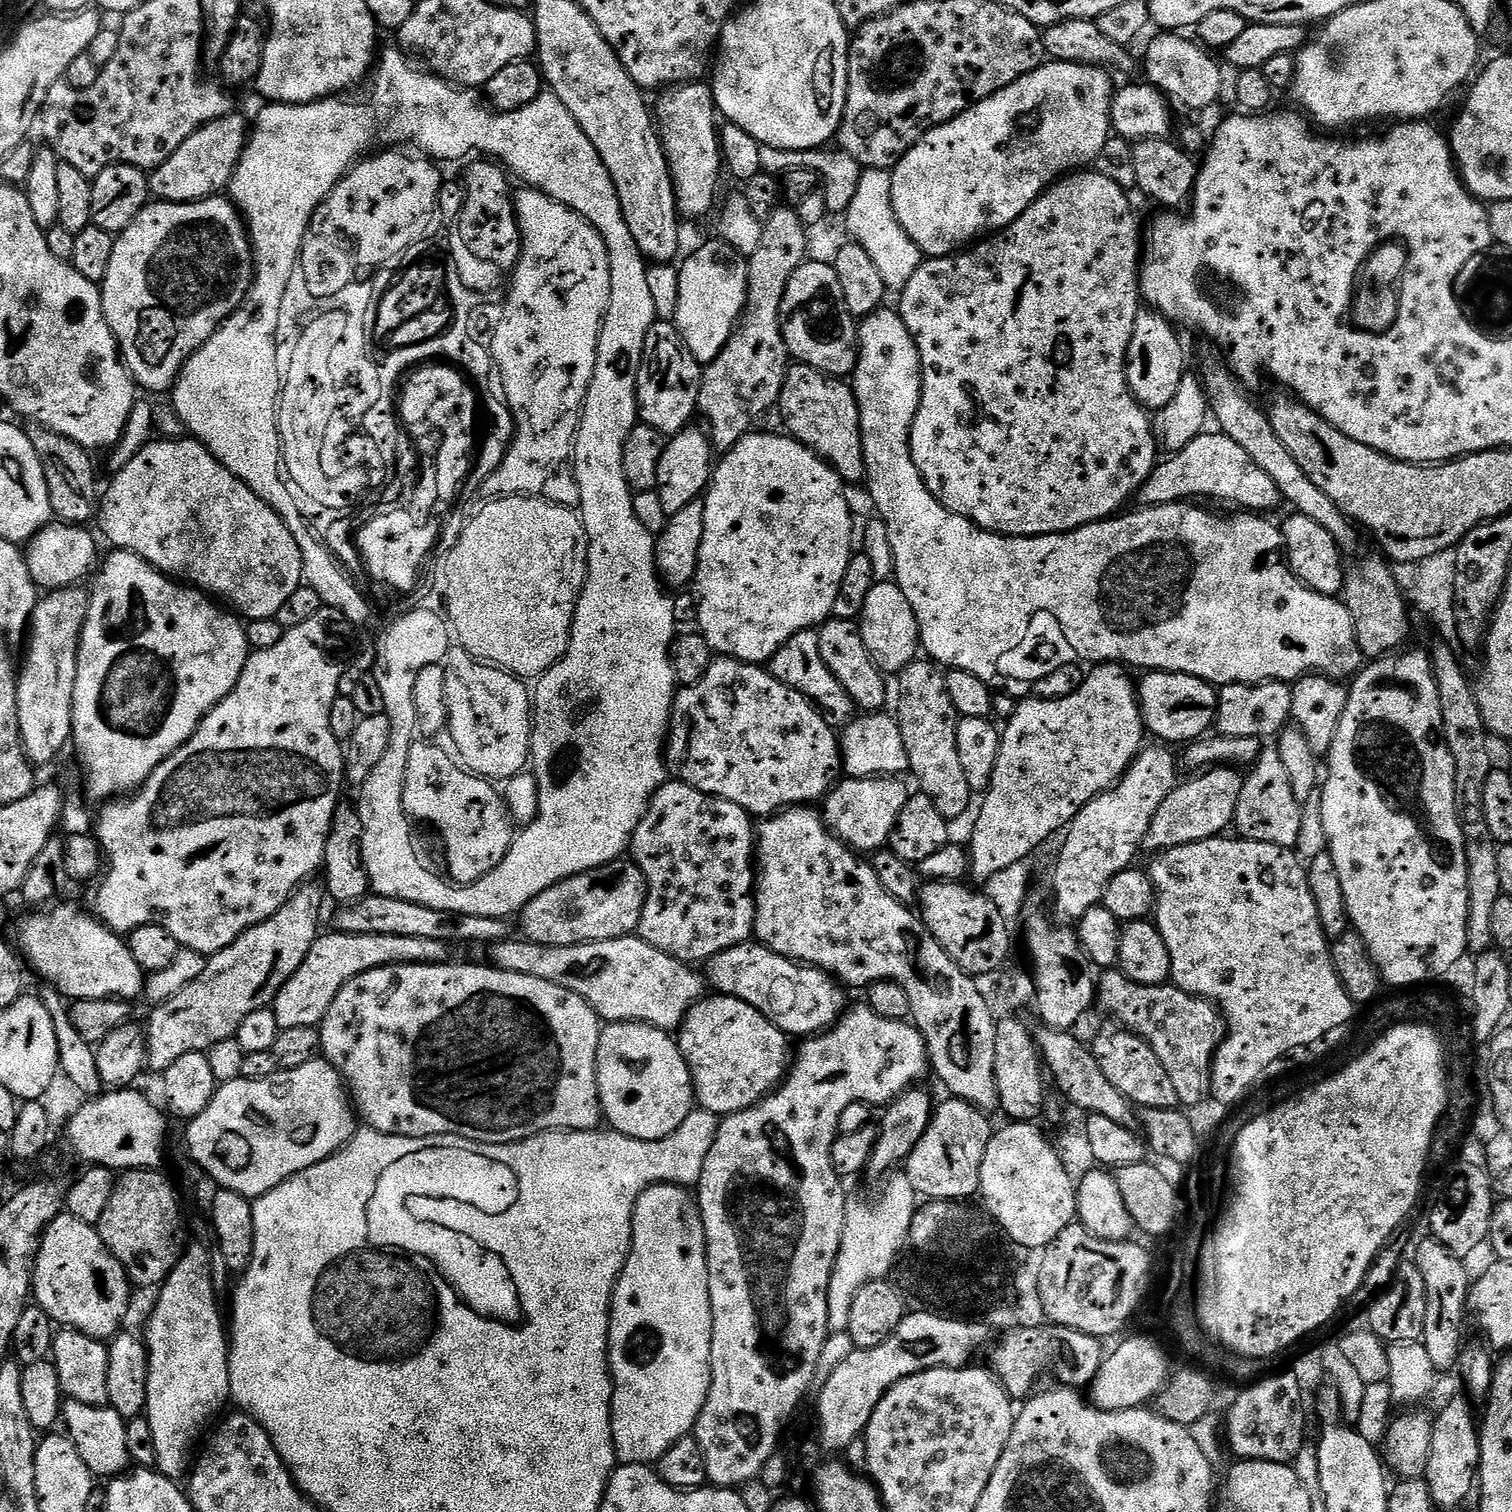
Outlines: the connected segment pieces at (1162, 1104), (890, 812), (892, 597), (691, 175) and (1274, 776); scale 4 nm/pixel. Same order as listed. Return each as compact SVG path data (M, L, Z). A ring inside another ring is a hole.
M1119 1026L1113 1027L1113 1032L1104 1032L1096 1041L1091 1041L1092 1056L1102 1066L1102 1074L1106 1074L1110 1086L1118 1090L1137 1109L1153 1108L1166 1110L1167 1108L1179 1109L1178 1089L1166 1074L1166 1066L1158 1062L1158 1054L1150 1050L1150 1046L1140 1036L1127 1031Z
M871 776L865 780L841 779L822 801L825 824L832 829L833 836L857 853L879 852L891 841L894 826L908 801L910 789L904 782L891 776Z
M878 582L870 590L866 598L866 606L862 606L862 614L858 621L862 642L866 642L866 650L870 650L870 658L885 674L899 674L913 660L917 659L920 647L920 627L914 618L914 610L910 602L906 602L906 594L894 582Z
M693 82L690 84L682 84L679 86L673 86L667 91L663 93L664 96L661 98L657 104L654 104L654 119L658 125L658 131L660 134L660 140L664 144L664 153L666 154L666 158L668 159L668 168L672 172L672 185L674 186L674 190L676 191L676 209L680 211L681 217L687 218L688 216L692 220L700 220L703 216L708 216L717 211L718 208L718 200L716 204L715 196L720 192L720 172L725 171L724 166L724 157L720 154L720 133L718 131L718 123L716 124L716 120L718 121L718 113L716 110L716 99L712 96L712 89L709 87L707 83L704 82Z
M1267 743L1260 751L1249 773L1245 775L1242 792L1233 820L1233 829L1241 838L1256 842L1268 842L1271 845L1293 849L1301 826L1301 803L1294 798L1290 778L1283 768L1282 756L1275 743Z

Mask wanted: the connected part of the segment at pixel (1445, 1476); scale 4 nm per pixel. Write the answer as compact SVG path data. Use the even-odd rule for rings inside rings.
M1465 1397L1454 1398L1432 1420L1428 1465L1423 1479L1428 1485L1433 1504L1440 1510L1458 1507L1471 1492L1473 1495L1478 1480L1480 1432L1469 1407L1471 1405Z

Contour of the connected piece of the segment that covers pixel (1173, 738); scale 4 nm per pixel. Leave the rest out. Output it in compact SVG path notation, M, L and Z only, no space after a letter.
M1159 670L1149 671L1145 676L1148 677L1138 684L1140 712L1144 716L1147 731L1160 739L1157 741L1168 746L1184 746L1201 739L1215 725L1217 689L1208 681L1190 674Z

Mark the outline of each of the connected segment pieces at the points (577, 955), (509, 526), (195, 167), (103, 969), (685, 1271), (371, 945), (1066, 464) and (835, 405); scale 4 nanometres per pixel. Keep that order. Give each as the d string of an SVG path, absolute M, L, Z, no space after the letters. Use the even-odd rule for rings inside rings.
M636 934L569 948L547 948L523 938L509 938L491 945L487 952L487 959L495 967L542 978L578 994L604 1022L649 1024L676 1030L688 1011L706 995L705 977L697 969L696 973L691 963L675 960Z
M504 496L501 500L491 500L479 510L481 512L468 525L465 523L461 527L460 537L452 542L452 547L445 555L447 558L444 564L446 584L444 600L448 606L446 614L450 623L450 632L457 643L474 659L503 668L525 682L532 682L551 670L556 665L556 661L568 653L576 603L580 601L580 592L584 588L584 581L588 578L588 535L584 529L584 522L573 509L551 504L549 500L537 500L534 496Z
M239 114L223 116L211 120L209 124L203 124L148 176L151 195L157 201L169 204L189 204L195 200L221 195L231 182L234 170L240 165L249 139L249 121L244 121Z
M59 904L52 906L57 908L33 911L36 912L33 916L21 922L18 952L26 964L28 959L29 966L44 979L43 983L57 988L69 1001L111 996L135 1001L135 996L143 993L146 974L134 962L127 943L91 911L83 912L76 904Z
M655 1184L638 1198L632 1211L632 1245L626 1258L626 1266L614 1286L612 1313L608 1319L608 1366L612 1378L612 1441L616 1447L616 1459L620 1464L655 1465L656 1461L696 1427L696 1419L706 1402L706 1394L712 1385L712 1307L708 1285L708 1246L704 1242L704 1224L700 1220L697 1205L687 1187L678 1184Z
M329 932L329 936L317 936L302 966L294 970L294 974L278 990L276 999L270 1005L281 1029L290 1026L319 1026L326 1018L326 1010L330 1010L330 1002L338 998L338 990L342 990L346 982L358 978L358 974L366 974L366 970L391 964L442 964L449 959L450 948L443 940L402 938L402 934Z
M1080 170L1075 174L1069 174L1056 181L1048 191L1044 192L1025 212L1008 228L1005 228L987 238L981 239L975 246L950 256L937 256L925 259L923 264L914 270L914 278L906 282L906 286L899 289L900 305L898 311L902 322L906 322L909 334L914 338L920 355L920 373L922 374L922 394L920 405L914 414L914 426L910 430L910 454L914 466L918 466L918 474L926 482L930 494L946 506L954 514L966 518L977 528L983 528L985 532L994 532L1001 536L1049 536L1059 532L1072 532L1075 528L1081 528L1087 524L1093 524L1099 520L1107 520L1119 513L1120 508L1128 499L1135 497L1140 488L1150 478L1150 474L1156 468L1158 455L1158 441L1154 431L1154 420L1146 409L1136 401L1134 394L1128 385L1128 347L1130 338L1134 334L1134 322L1142 311L1142 297L1140 294L1140 265L1142 263L1142 232L1136 229L1136 216L1132 213L1132 204L1128 201L1129 193L1118 182L1110 182L1101 172L1095 170Z
M793 363L786 374L786 382L782 386L778 413L784 419L787 435L804 444L812 452L816 452L837 472L849 485L865 479L864 455L862 454L862 430L860 429L860 407L856 396L852 393L851 383L843 379L826 376L805 364Z

